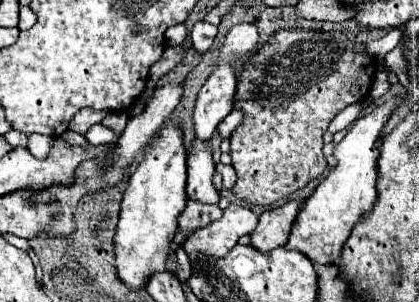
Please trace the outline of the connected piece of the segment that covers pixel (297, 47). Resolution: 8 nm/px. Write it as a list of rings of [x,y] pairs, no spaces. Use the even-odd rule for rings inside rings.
[[[285,29],[273,33],[271,39],[243,65],[243,71],[239,71],[237,77],[235,109],[243,109],[245,119],[231,135],[231,157],[239,177],[233,193],[255,205],[271,205],[323,175],[327,169],[327,161],[321,153],[323,135],[337,113],[369,95],[375,69],[377,63],[369,63],[361,43],[355,43],[353,47],[353,41],[343,31]]]

